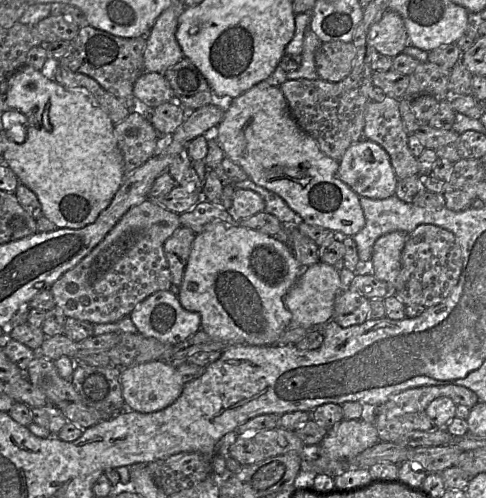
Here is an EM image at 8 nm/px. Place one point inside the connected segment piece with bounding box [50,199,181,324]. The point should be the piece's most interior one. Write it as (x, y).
(128, 265)

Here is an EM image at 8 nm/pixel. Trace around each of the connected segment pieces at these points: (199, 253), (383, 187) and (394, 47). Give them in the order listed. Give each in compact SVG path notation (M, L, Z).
M225 221L214 222L197 234L193 241L182 283L177 287L178 299L185 310L196 312L200 315L201 330L207 333L213 340L225 345L272 346L276 344L281 334L291 324L292 316L285 305L285 297L301 275L301 268L291 248L275 236L270 236L260 231L241 226L239 223L227 223Z
M367 139L347 149L339 162L337 177L360 197L379 200L395 195L398 183L388 153Z
M387 10L368 32L368 41L379 53L395 57L408 45L408 35L401 16Z

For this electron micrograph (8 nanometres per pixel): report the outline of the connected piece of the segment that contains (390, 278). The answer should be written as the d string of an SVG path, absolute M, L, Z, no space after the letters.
M392 232L386 235L381 236L374 244L373 251L372 251L372 274L380 281L383 281L387 283L389 286L392 287L393 292L393 285L395 284L395 281L399 275L400 272L400 259L401 259L401 253L404 248L406 238L408 234L402 233L402 232Z

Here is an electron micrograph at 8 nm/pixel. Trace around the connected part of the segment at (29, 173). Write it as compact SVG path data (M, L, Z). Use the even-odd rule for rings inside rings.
M24 65L11 73L7 82L7 111L2 116L2 124L6 128L3 132L4 164L15 173L20 183L36 194L42 214L57 228L79 229L92 224L110 205L125 179L124 161L115 136L115 124L88 93L72 92L31 66ZM45 108L48 109L49 128L42 125ZM13 125L26 127L26 138L22 142L14 142L6 135Z

